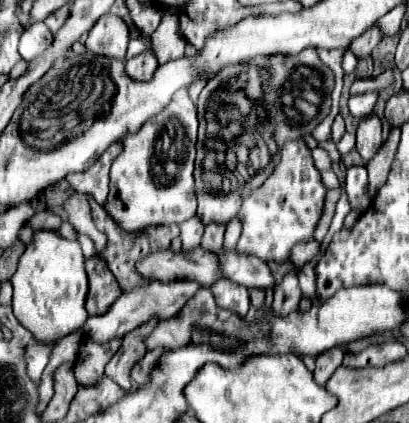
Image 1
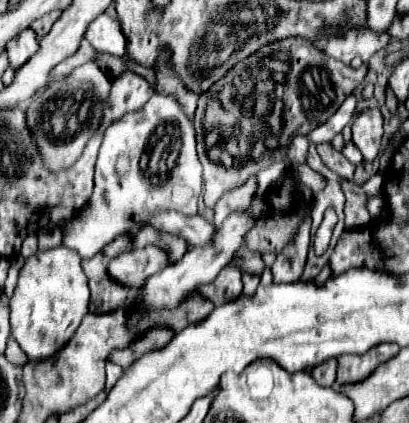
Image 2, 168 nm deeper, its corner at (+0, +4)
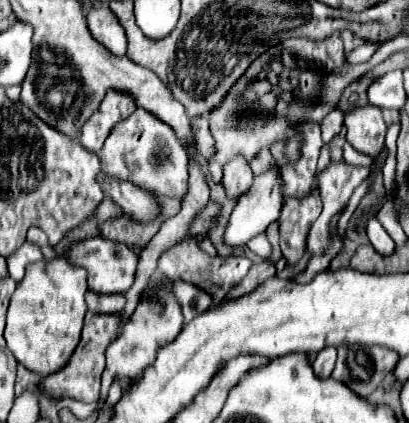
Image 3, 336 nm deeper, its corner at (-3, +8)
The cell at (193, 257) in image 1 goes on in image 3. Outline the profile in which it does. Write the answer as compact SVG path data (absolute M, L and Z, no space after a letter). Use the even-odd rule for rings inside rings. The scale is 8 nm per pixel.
M91 236L87 240L71 244L71 248L67 248L65 252L65 258L71 260L71 264L87 270L87 288L91 292L103 292L103 294L125 294L135 280L139 262L139 256L131 252L129 246L105 240L101 236Z

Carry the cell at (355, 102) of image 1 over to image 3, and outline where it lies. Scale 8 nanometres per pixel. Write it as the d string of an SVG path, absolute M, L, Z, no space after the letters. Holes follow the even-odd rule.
M333 110L323 118L323 142L329 144L341 130L343 126L343 112L341 110Z

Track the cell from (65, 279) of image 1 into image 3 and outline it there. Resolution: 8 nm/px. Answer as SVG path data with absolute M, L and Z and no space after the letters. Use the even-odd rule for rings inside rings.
M57 256L51 262L43 260L27 266L25 278L17 284L7 310L7 348L19 364L39 374L41 378L63 368L79 344L83 316L87 314L85 278L87 272L83 268L69 264L63 260L63 256Z

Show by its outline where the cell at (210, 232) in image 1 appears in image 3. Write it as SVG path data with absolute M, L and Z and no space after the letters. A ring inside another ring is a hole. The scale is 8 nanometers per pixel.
M235 156L225 164L225 174L223 174L223 184L227 188L229 198L237 198L249 190L253 182L253 172L243 156Z

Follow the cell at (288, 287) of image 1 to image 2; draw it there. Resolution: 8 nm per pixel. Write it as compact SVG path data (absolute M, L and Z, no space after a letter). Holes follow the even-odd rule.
M310 218L304 220L304 224L300 226L294 244L290 244L288 248L284 248L276 262L272 264L272 276L274 276L274 284L280 282L290 282L294 284L296 280L300 280L302 270L306 266L306 256L308 256L308 248L310 248Z

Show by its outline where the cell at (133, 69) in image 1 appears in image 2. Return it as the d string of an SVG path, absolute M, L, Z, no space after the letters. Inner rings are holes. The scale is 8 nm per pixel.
M130 70L116 76L112 82L112 96L108 100L108 112L104 114L104 124L100 126L98 134L102 134L114 120L122 118L124 114L140 110L154 94L154 88L150 86L152 84L144 76Z

